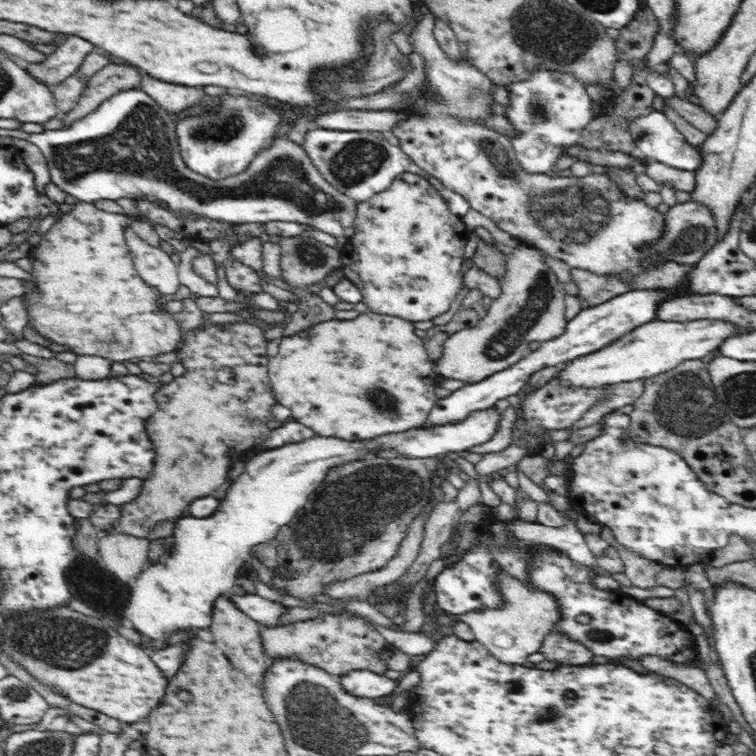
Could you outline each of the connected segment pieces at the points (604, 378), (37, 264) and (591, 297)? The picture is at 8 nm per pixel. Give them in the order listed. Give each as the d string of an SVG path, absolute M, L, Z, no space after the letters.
M655 318L637 326L608 346L569 361L556 377L564 385L584 389L641 381L668 372L685 360L704 359L710 352L718 350L726 338L736 334L740 334L740 330L734 324L726 324L724 320L702 319L679 323Z
M78 203L73 205L73 209L58 219L50 228L48 232L43 234L41 241L33 251L31 259L34 261L32 264L32 270L30 275L29 286L30 290L26 293L26 303L28 303L28 326L35 328L35 330L50 340L52 343L62 344L62 346L68 346L71 352L77 355L94 355L102 356L106 359L112 360L112 362L122 362L123 360L137 361L142 359L151 360L159 354L166 354L166 352L172 352L178 346L178 342L182 338L180 332L180 316L175 316L167 313L163 307L156 305L156 299L162 294L156 292L146 281L142 280L142 277L137 273L136 267L133 263L132 255L130 254L128 243L126 243L125 230L130 226L133 218L126 214L118 214L107 212L98 209L95 204Z
M571 269L571 277L578 287L577 298L582 309L598 306L615 296L631 291L628 283L624 283L622 279L596 275L584 269Z

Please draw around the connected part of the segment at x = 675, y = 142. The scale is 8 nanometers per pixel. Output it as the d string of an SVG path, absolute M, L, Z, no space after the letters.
M652 110L647 115L637 116L627 124L627 128L631 131L635 148L640 149L642 158L685 171L695 171L701 167L702 157L699 147L690 145L662 111Z

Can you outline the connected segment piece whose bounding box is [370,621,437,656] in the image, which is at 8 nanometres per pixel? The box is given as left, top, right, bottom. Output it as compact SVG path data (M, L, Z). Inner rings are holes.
M370 621L370 623L393 647L400 649L404 654L412 656L427 655L437 645L433 636L430 637L424 632L394 631L375 624L373 621Z

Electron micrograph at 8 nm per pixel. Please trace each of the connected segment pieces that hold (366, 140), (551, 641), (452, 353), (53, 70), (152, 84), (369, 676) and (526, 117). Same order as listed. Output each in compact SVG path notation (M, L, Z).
M318 127L310 128L306 132L306 140L302 145L314 166L322 173L322 177L338 192L357 202L366 202L371 196L390 188L397 174L412 172L426 178L454 214L465 217L470 210L468 202L460 194L444 188L440 181L430 177L399 146L390 144L384 136L375 136L370 131L326 130Z
M558 631L546 635L539 652L545 656L545 660L557 663L558 667L590 665L594 655L588 647Z
M519 243L518 251L505 264L500 296L491 300L486 316L476 326L455 332L445 340L442 356L435 361L437 374L468 385L482 382L524 358L530 342L543 343L566 330L563 285L544 261L545 255L528 243Z
M68 36L57 50L46 57L44 62L30 64L20 57L14 58L16 64L26 69L30 75L52 88L68 76L72 76L91 51L94 45L78 36Z
M136 66L136 69L138 69L138 71L140 71L140 77L142 77L142 80L140 80L140 86L141 86L141 89L146 93L146 94L149 94L160 106L162 106L162 108L168 112L182 112L182 110L186 110L186 108L192 108L192 106L198 106L198 104L202 104L202 100L204 100L204 96L206 96L206 93L204 93L204 89L198 89L196 87L193 87L193 86L186 86L186 85L181 85L181 84L172 84L170 82L164 82L163 80L158 80L152 76L150 76L148 73L146 72L143 72L142 70L139 70L139 68L137 68Z
M370 670L347 672L339 677L339 681L346 693L377 701L390 700L398 683L385 675L376 674Z
M538 68L530 72L526 80L510 82L505 88L508 90L508 108L505 110L505 116L511 126L518 131L516 136L510 137L510 142L520 168L532 174L550 173L558 157L566 156L565 150L569 146L579 144L582 129L596 118L592 112L592 100L586 93L586 87L569 72Z

